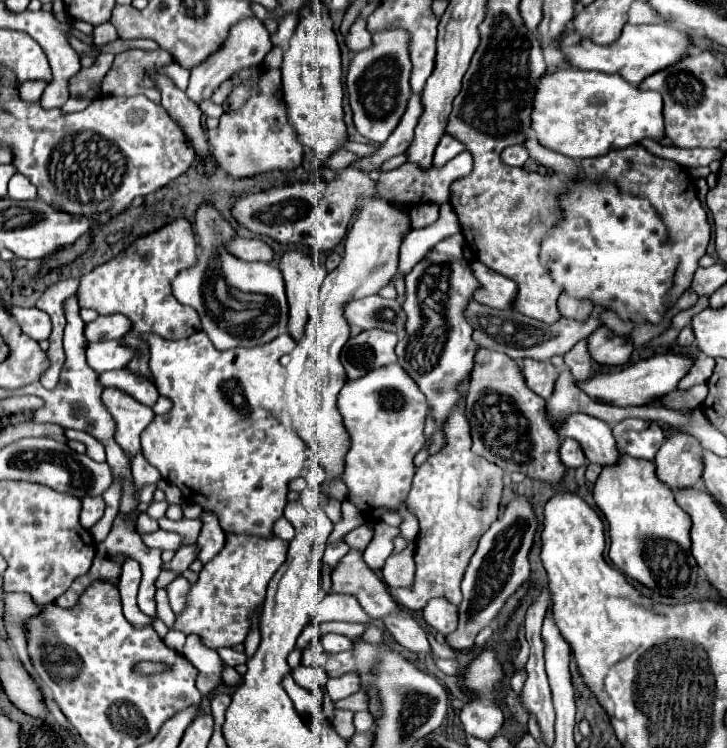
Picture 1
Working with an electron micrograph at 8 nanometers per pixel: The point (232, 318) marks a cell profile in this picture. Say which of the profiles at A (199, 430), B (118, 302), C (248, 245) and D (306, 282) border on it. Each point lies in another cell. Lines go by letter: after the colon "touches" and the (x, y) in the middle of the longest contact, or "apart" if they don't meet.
A: touches (239, 346)
B: touches (184, 269)
C: touches (241, 258)
D: touches (285, 294)

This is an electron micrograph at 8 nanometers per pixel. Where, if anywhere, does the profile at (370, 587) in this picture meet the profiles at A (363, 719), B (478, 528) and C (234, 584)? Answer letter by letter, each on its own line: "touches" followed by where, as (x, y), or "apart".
A: apart
B: touches (392, 597)
C: apart

